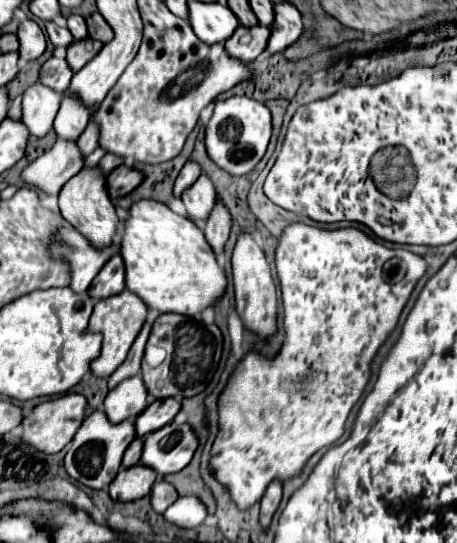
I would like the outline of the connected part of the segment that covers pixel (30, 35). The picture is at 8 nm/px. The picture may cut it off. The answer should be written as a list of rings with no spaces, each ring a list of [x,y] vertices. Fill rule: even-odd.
[[[23,20],[19,24],[17,38],[19,38],[19,44],[21,44],[19,56],[23,60],[37,60],[45,52],[47,40],[43,36],[43,30],[33,20]]]

